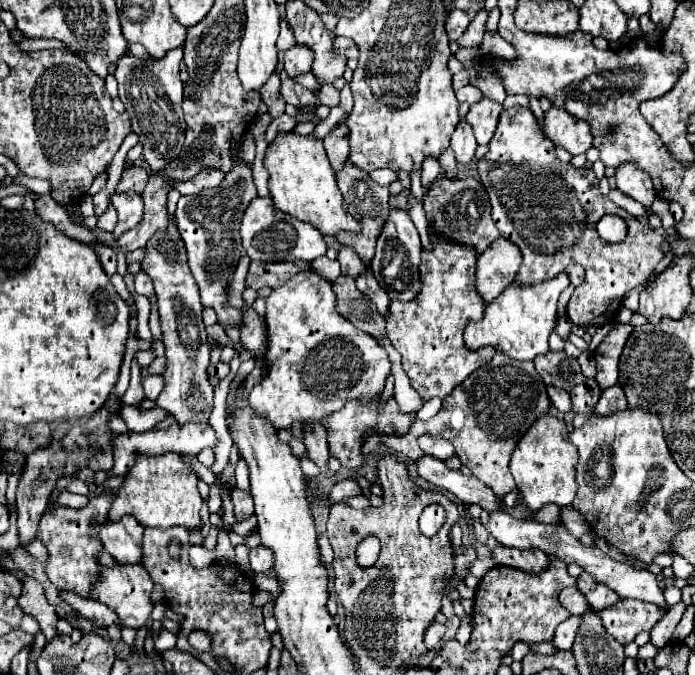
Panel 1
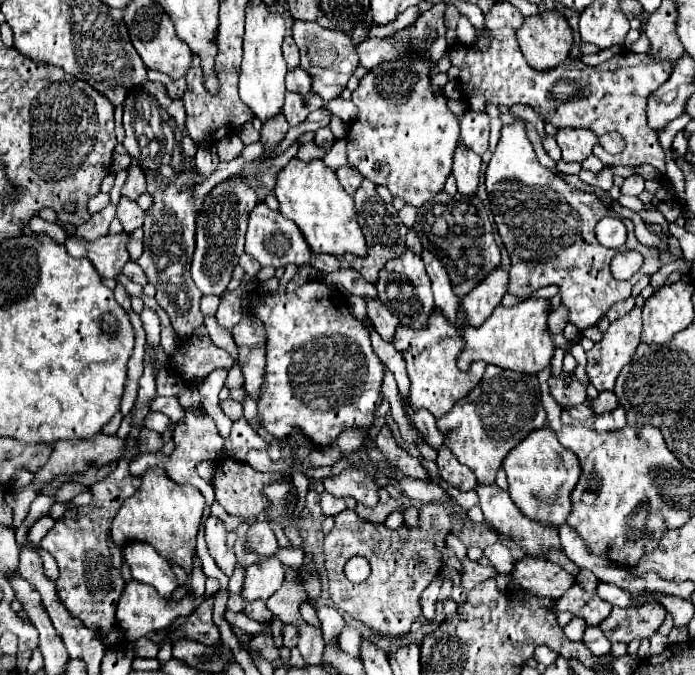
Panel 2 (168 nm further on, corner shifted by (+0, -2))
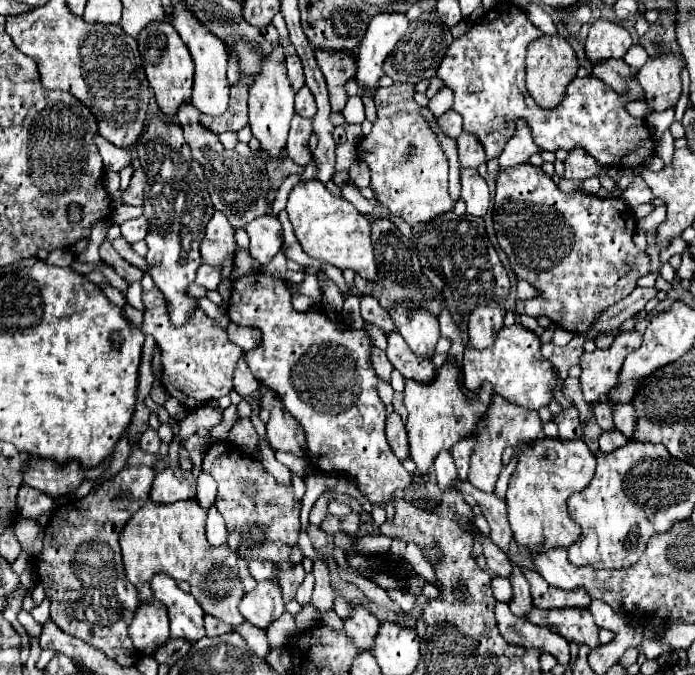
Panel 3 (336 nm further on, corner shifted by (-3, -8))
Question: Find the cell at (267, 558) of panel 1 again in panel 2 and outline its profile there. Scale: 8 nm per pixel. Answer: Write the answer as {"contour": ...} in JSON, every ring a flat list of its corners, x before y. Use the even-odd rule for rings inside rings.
{"contour":[[266,557,260,563,246,567,246,579,242,585,242,599,256,601,256,599,270,599,284,581,284,565,276,557]]}

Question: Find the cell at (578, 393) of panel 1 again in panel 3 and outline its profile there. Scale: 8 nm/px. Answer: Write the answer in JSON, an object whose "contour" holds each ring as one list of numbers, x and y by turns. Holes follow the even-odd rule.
{"contour":[[607,399,611,411,613,411,613,425,617,429,621,429,621,433,627,435,627,439,631,439,633,435,633,425,635,425,635,413,633,413,633,407,627,405,627,403,613,403,611,399]]}

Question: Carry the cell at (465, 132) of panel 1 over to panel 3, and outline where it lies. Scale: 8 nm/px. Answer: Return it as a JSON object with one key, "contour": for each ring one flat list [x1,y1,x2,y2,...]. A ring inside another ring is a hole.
{"contour":[[477,169,461,171,461,199,467,205,467,213,483,217,489,209,489,189]]}

